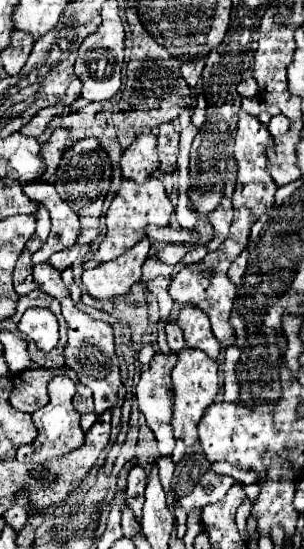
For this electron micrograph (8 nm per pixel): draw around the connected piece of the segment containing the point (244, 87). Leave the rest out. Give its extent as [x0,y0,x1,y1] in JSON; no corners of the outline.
[236,77,258,97]

